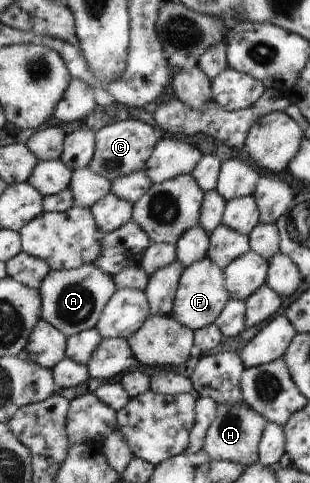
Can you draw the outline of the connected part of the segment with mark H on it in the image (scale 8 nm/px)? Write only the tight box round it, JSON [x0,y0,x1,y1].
[204,402,267,467]

